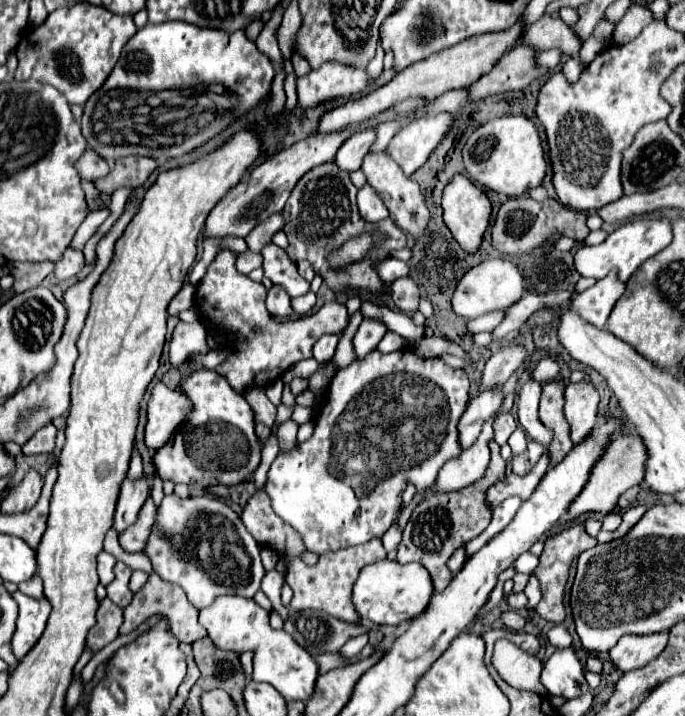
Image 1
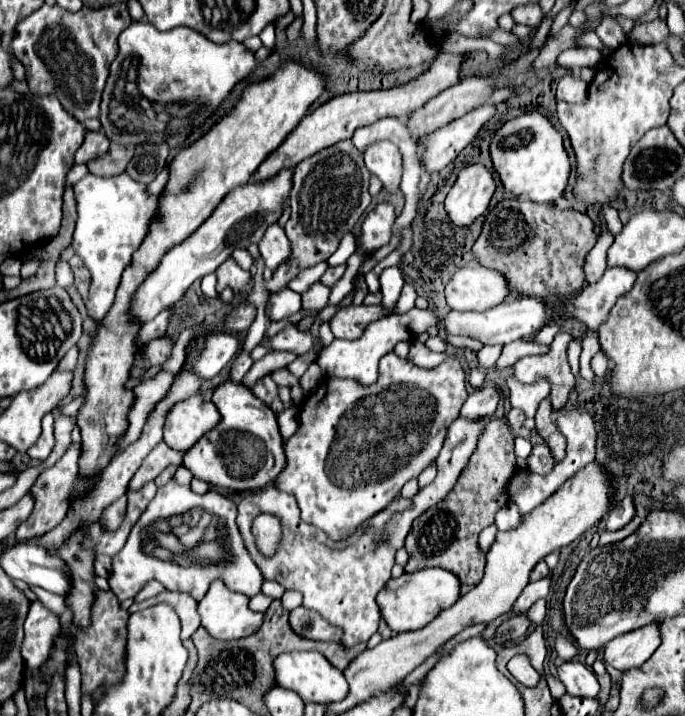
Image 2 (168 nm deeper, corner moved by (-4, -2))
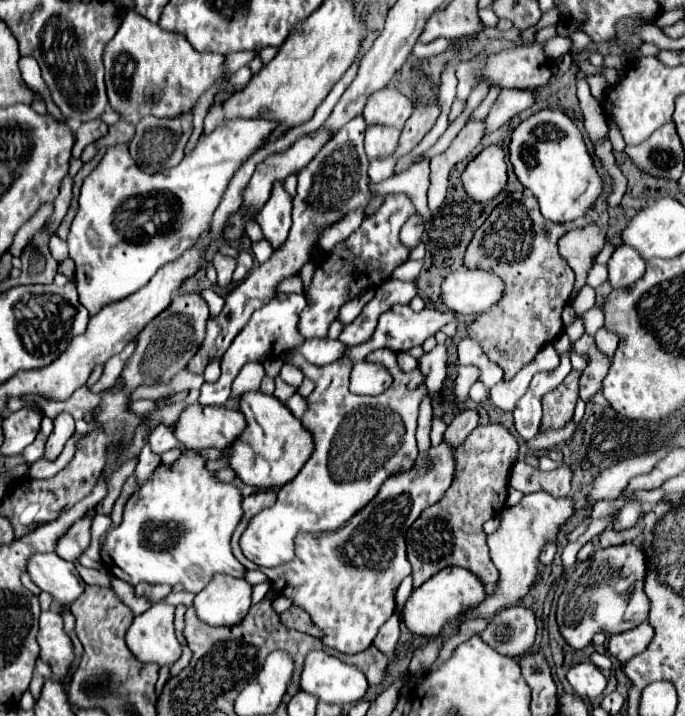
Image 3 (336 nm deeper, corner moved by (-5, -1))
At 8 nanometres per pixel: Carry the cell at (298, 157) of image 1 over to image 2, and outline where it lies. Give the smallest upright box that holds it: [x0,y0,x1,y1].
[131,169,293,323]

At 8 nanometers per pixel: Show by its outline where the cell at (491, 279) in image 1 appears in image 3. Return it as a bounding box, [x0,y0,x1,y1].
[440,266,504,316]

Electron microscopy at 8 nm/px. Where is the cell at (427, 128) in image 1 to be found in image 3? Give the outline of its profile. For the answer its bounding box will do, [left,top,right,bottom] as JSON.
[486,88,538,132]

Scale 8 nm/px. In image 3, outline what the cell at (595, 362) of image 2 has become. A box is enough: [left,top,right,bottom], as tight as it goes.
[596,326,618,356]

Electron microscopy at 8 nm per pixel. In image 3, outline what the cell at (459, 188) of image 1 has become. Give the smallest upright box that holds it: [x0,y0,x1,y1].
[462,144,506,202]

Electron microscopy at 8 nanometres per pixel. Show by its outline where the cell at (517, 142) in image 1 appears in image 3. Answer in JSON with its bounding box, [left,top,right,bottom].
[510,110,606,224]

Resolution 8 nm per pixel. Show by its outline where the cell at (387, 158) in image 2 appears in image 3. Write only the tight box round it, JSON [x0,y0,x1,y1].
[364,126,400,160]

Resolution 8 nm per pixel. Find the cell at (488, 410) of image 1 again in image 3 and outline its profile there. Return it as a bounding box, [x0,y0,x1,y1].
[232,444,454,654]

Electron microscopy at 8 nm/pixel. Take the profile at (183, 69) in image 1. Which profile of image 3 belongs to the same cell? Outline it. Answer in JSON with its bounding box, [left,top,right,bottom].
[104,10,224,118]

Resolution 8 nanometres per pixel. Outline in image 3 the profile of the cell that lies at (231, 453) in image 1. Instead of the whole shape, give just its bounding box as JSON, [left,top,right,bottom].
[222,392,312,488]

